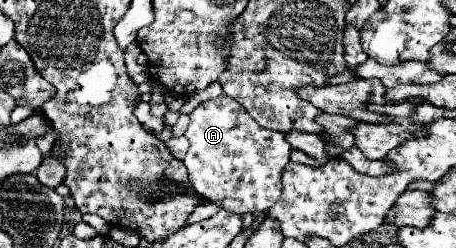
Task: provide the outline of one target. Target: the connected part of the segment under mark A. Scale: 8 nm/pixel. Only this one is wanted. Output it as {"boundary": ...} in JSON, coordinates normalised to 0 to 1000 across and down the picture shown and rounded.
{"boundary":[[[509,391],[439,415],[417,464],[404,552],[417,569],[404,665],[417,746],[434,786],[518,867],[588,851],[618,778],[614,706],[636,649],[623,536],[575,520]]]}

